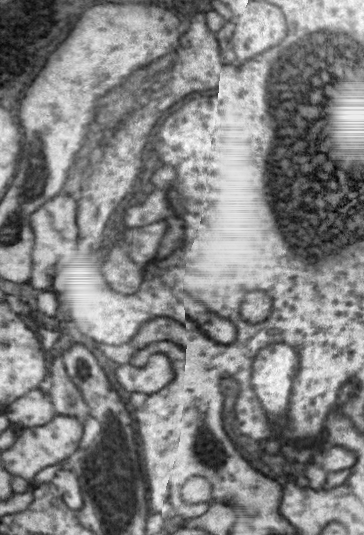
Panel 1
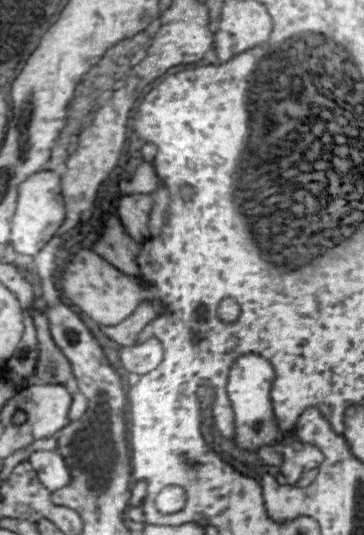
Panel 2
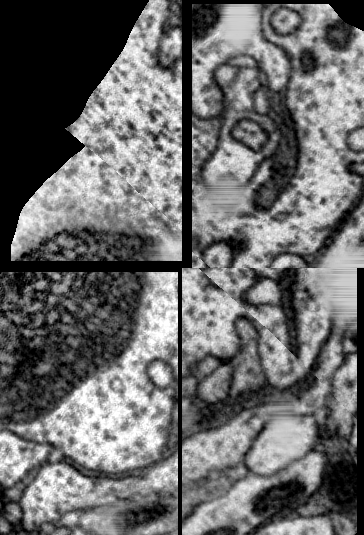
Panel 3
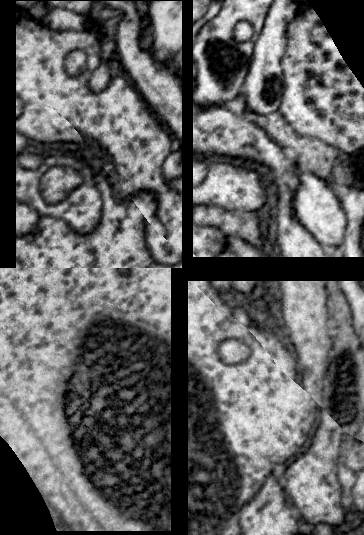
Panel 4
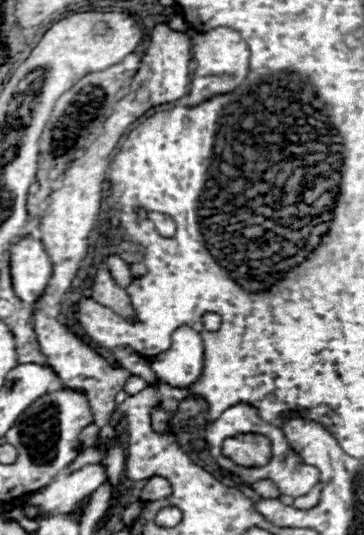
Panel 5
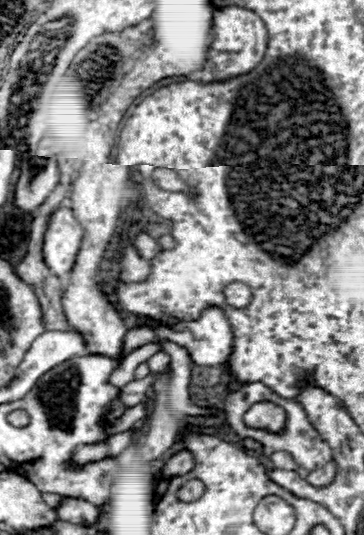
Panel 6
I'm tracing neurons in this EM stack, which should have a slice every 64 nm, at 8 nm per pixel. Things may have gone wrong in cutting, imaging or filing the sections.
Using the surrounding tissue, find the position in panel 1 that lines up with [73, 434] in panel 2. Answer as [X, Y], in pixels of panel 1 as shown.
[91, 459]

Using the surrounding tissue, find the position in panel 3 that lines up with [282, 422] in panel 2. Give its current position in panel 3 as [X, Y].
[227, 119]

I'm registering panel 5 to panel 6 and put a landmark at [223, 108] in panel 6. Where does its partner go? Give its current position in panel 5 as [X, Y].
[207, 139]

